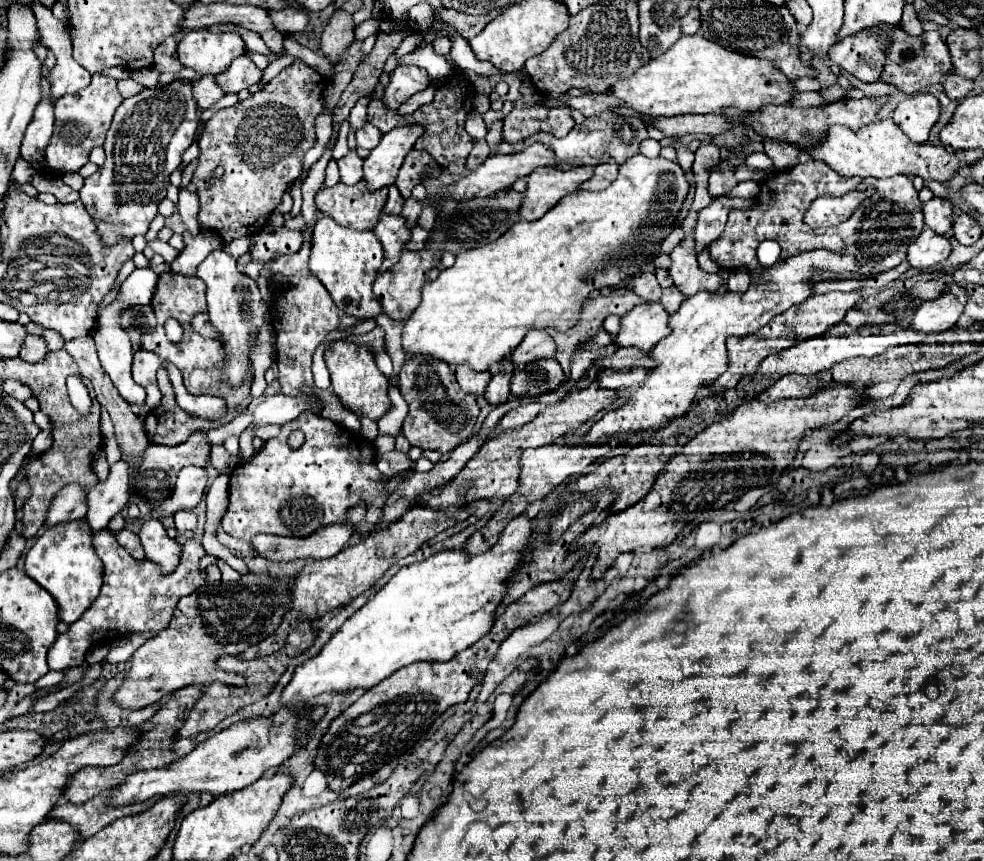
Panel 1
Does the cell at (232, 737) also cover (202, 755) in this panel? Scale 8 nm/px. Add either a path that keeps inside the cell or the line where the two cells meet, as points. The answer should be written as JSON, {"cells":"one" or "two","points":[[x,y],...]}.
{"cells":"one","points":[[217,748]]}

